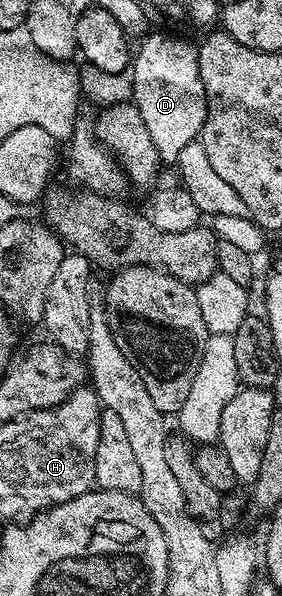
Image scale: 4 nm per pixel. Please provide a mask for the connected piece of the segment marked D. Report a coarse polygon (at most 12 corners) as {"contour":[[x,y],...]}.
{"contour":[[153,32],[131,67],[160,159],[202,133],[198,51]]}

